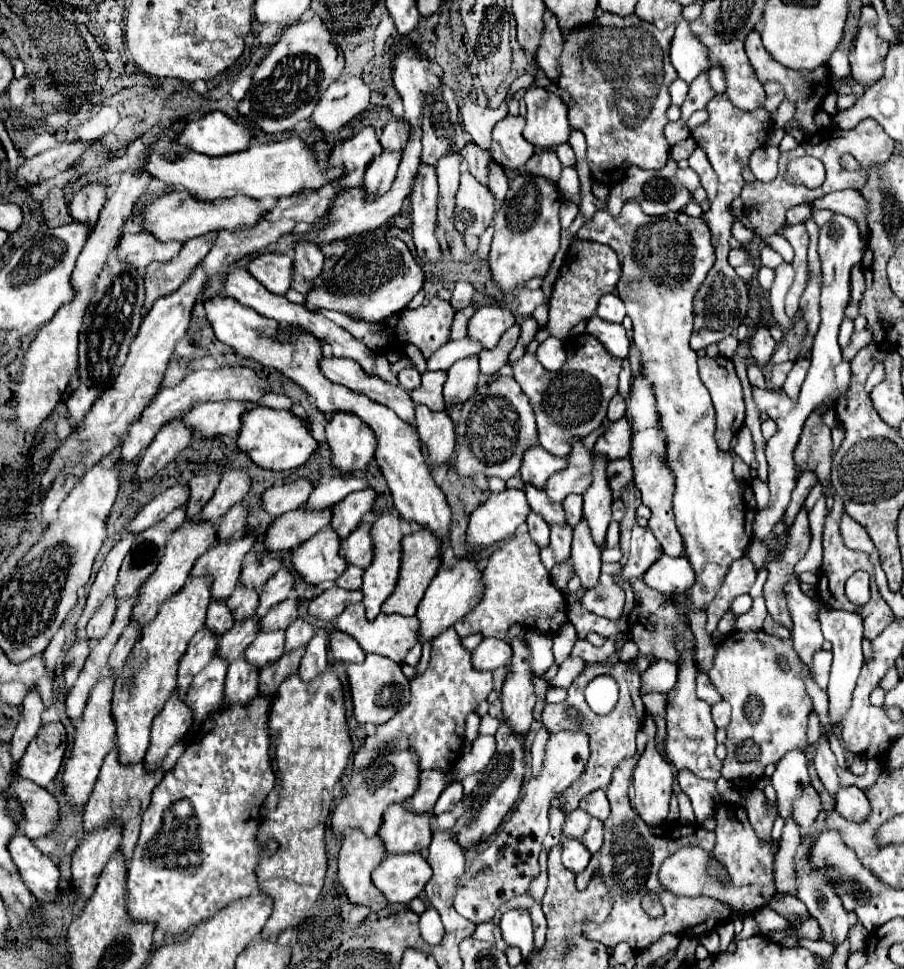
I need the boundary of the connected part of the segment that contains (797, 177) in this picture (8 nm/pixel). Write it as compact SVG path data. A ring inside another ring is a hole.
M811 157L791 159L787 165L786 180L793 185L804 185L808 188L817 188L825 180L825 169L821 161Z

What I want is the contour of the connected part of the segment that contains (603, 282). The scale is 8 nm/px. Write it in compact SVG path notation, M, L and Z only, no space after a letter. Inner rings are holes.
M575 239L565 255L565 261L559 269L559 277L553 285L553 295L549 301L549 321L545 325L549 335L555 339L565 339L581 319L589 319L595 313L599 299L615 291L619 273L621 265L617 261L617 253L609 245Z

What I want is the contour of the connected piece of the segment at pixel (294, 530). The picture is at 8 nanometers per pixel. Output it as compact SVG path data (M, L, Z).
M331 507L315 509L315 513L307 513L307 509L297 509L275 517L275 523L267 531L265 545L269 551L285 551L295 549L323 527L331 523Z

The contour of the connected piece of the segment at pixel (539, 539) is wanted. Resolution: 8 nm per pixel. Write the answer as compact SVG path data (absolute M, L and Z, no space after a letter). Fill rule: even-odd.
M529 513L527 517L527 527L529 527L529 535L531 539L543 549L549 547L549 525L543 521L543 517L539 517L537 513Z

